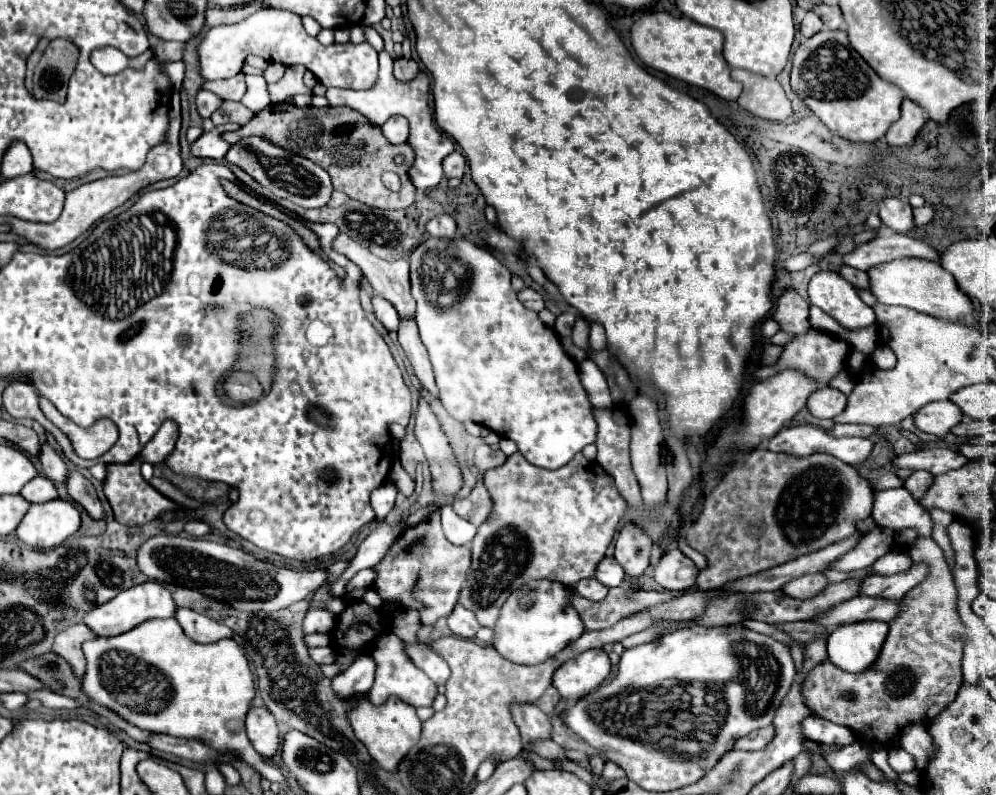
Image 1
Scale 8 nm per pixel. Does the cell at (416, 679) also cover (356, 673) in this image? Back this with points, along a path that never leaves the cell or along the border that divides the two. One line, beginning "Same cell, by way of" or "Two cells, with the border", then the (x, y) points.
Two cells, with the border (368, 693), (374, 684), (377, 669), (377, 663), (370, 651)

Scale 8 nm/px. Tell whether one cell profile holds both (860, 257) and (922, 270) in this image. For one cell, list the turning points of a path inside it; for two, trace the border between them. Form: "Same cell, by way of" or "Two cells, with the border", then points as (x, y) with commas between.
Two cells, with the border (868, 272), (869, 270), (875, 269), (877, 266), (889, 262), (894, 262), (895, 260), (900, 259), (921, 259), (940, 263)

